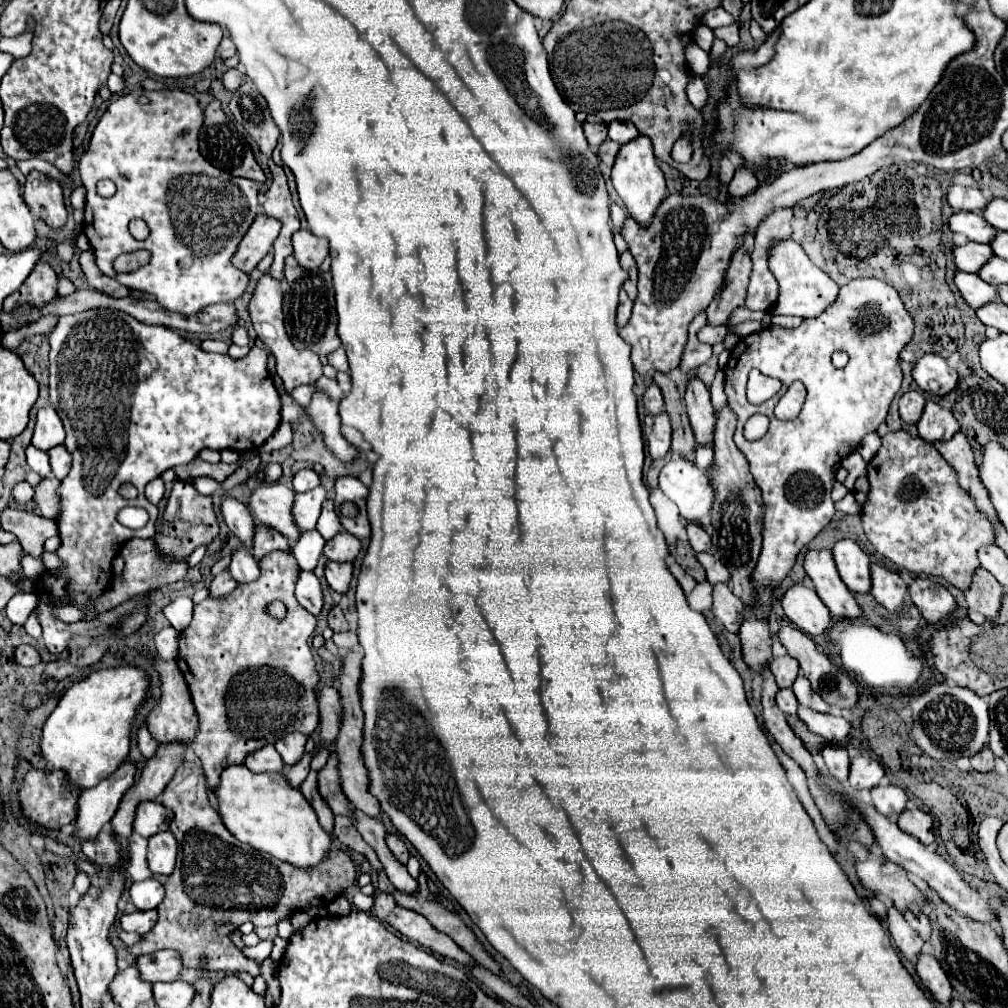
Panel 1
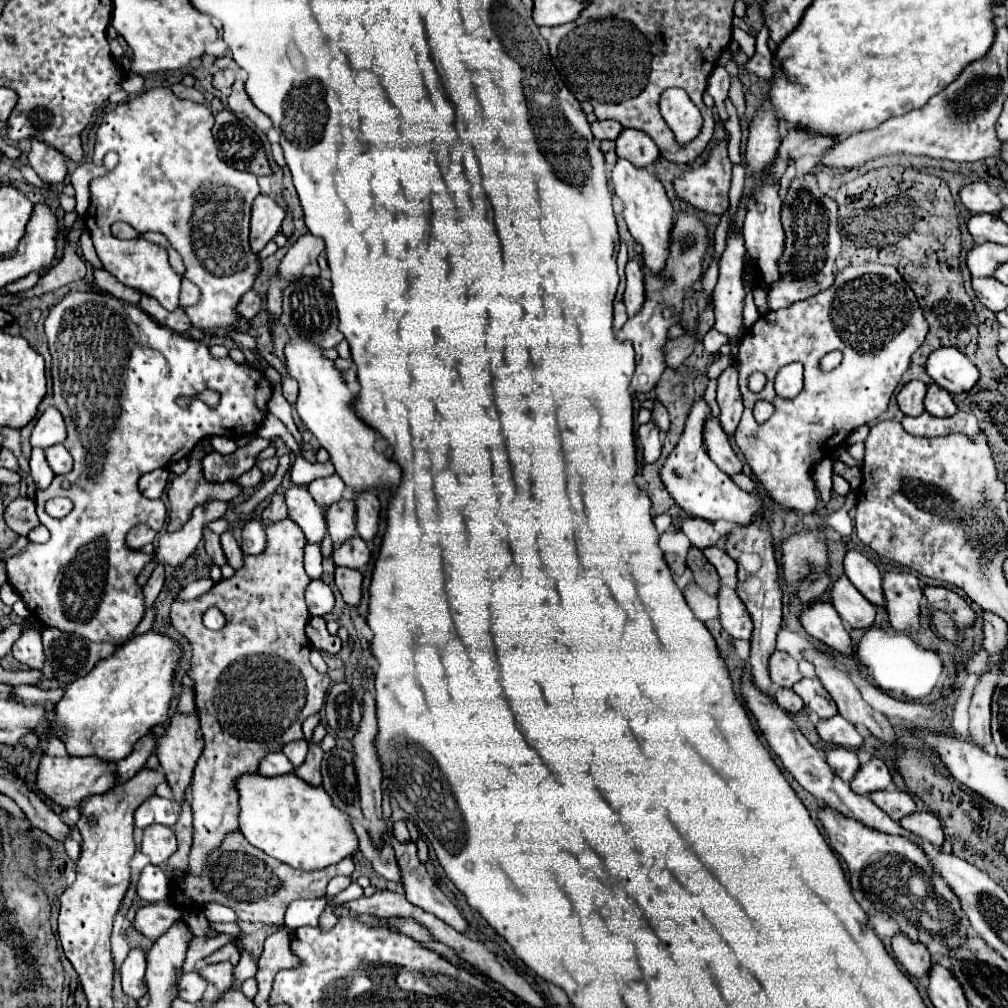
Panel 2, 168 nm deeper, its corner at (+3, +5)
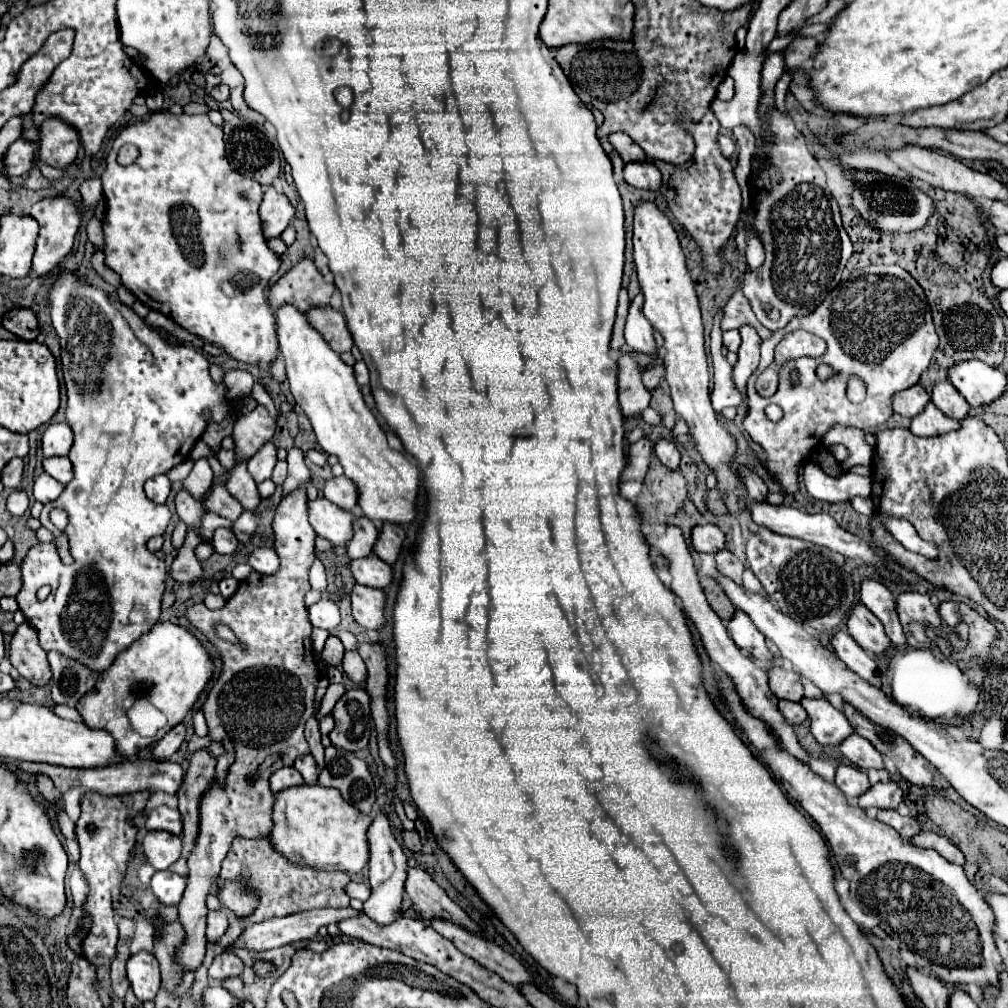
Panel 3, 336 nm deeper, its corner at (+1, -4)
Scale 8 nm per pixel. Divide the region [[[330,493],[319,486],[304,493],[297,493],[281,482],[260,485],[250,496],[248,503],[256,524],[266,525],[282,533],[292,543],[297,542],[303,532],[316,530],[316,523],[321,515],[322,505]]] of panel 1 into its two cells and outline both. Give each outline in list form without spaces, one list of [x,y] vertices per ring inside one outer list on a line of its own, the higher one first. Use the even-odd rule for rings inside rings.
[[[281,482],[260,485],[248,503],[256,524],[266,525],[282,533],[292,543],[297,542],[302,531],[293,517],[295,491]]]
[[[319,486],[304,493],[297,493],[292,510],[295,523],[302,531],[316,530],[316,523],[321,515],[322,505],[330,493],[325,487]]]

